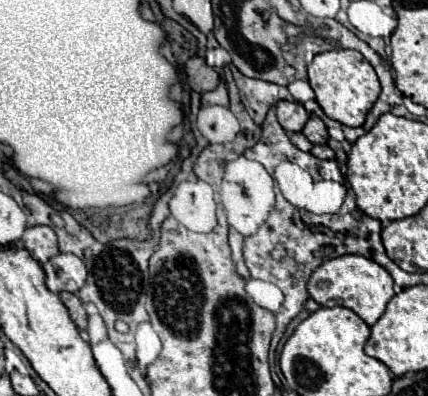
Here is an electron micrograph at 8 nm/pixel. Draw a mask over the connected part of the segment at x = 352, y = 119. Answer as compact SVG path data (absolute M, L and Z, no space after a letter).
M330 50L316 54L308 66L308 82L324 114L344 126L362 126L370 106L380 94L380 82L370 62L356 50Z

